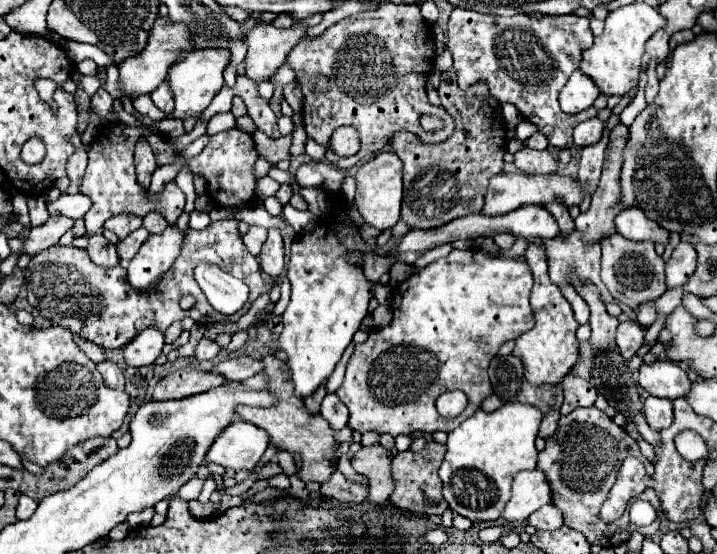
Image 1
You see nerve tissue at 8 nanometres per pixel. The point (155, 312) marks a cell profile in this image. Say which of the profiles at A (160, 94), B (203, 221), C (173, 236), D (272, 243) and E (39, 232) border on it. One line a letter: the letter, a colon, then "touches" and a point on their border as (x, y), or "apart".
A: apart
B: touches (202, 228)
C: touches (161, 277)
D: touches (259, 264)
E: touches (45, 249)

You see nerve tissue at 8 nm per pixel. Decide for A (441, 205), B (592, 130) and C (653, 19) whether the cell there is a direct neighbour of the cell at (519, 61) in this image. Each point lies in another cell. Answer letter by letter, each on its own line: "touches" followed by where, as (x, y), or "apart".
A: touches (474, 83)
B: touches (576, 125)
C: touches (584, 52)

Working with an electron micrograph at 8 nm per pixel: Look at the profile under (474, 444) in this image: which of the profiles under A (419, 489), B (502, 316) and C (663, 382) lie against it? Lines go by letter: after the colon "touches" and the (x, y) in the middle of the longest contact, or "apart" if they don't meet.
A: touches (440, 477)
B: touches (463, 421)
C: apart

